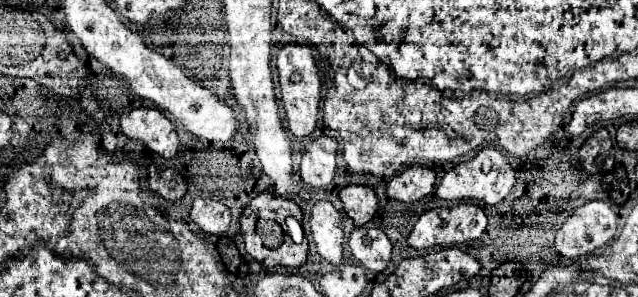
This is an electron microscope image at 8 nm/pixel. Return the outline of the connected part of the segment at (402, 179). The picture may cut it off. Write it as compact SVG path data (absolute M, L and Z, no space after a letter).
M426 166L408 168L388 182L386 194L400 202L416 202L428 196L434 190L434 184L436 184L436 174L430 168Z

